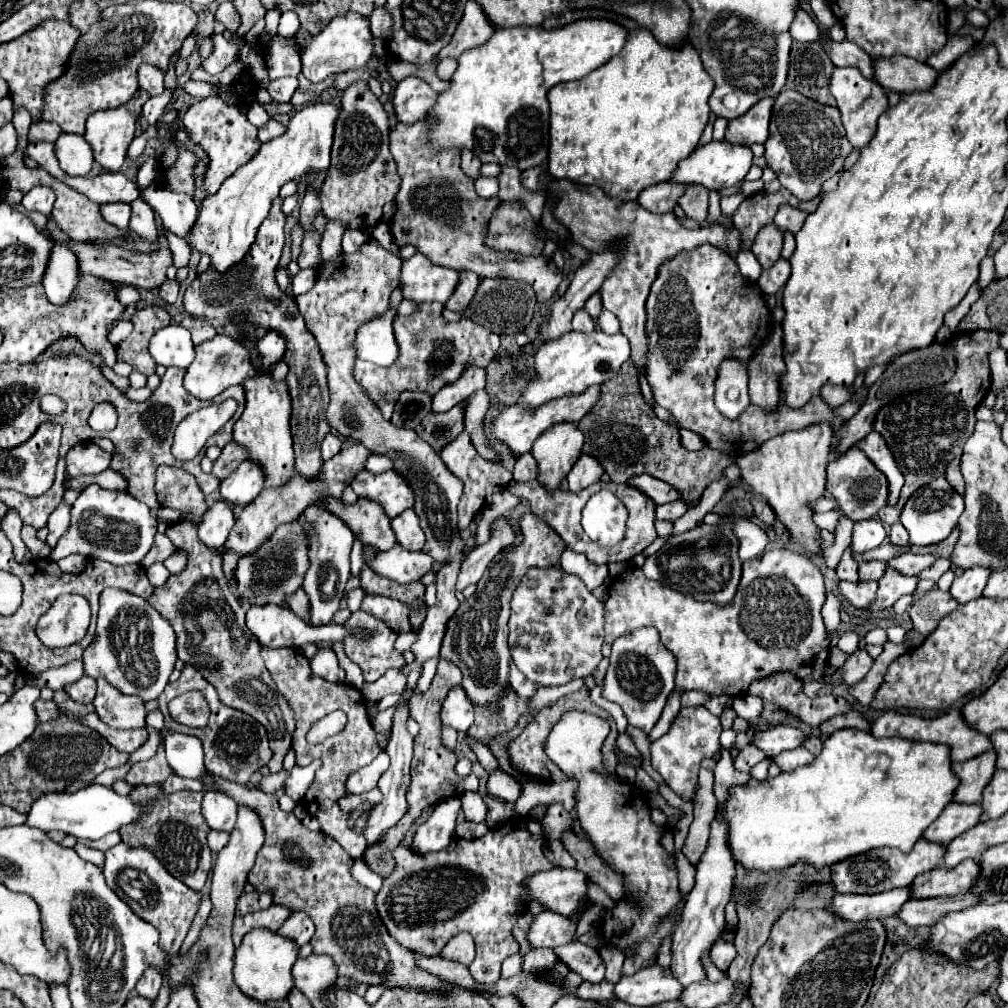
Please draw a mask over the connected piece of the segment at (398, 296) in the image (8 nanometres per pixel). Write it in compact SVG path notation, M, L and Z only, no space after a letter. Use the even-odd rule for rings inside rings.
M402 288L392 290L390 304L384 314L374 316L356 330L354 350L360 360L374 362L376 366L388 366L396 360L396 340L392 332L392 320L402 302Z

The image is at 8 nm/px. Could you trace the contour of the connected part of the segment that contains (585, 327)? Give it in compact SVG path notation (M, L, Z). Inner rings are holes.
M580 308L580 310L576 310L576 314L574 314L572 328L574 328L576 332L594 332L594 318L592 318L584 308Z

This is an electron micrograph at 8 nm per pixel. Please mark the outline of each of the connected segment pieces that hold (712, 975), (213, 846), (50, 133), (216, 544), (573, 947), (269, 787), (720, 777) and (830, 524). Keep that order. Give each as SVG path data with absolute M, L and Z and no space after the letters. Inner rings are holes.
M706 954L706 956L702 958L702 966L704 966L704 970L706 970L706 978L708 978L708 980L720 980L720 978L724 978L724 974L710 962L710 954Z
M210 830L208 832L208 846L212 852L220 852L226 844L228 844L230 834L228 832L220 832L220 830Z
M34 122L30 126L30 142L36 142L36 140L46 140L46 142L56 142L58 136L60 136L62 128L58 124L52 124L52 122Z
M218 500L202 516L202 520L198 524L198 536L210 548L222 548L228 538L228 532L232 530L232 524L234 524L232 508L228 504L224 504L224 500Z
M572 942L560 948L554 948L556 956L576 974L582 976L586 982L600 982L604 978L604 960L600 958L598 950L594 950L588 944Z
M282 768L282 770L280 770L280 772L276 772L276 774L264 776L264 778L262 778L262 782L260 782L260 790L264 790L264 792L276 792L276 790L280 790L280 788L284 786L284 782L286 782L288 775L288 770L284 770L284 768Z
M728 750L721 751L721 758L719 761L714 769L713 792L717 799L718 805L721 806L727 800L728 790L730 790L730 788L734 788L734 786L748 784L748 780L750 780L750 774L738 772L738 770L734 768L734 764L732 764L732 758L730 758L730 753ZM723 792L726 792L725 798Z
M837 508L828 512L817 512L814 514L813 520L820 529L826 529L834 533L841 516L842 511Z

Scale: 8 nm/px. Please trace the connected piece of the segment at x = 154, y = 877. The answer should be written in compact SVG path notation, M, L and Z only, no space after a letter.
M122 842L106 852L106 864L102 872L106 876L106 884L120 896L120 900L124 900L136 916L150 922L160 932L160 948L168 956L174 956L180 950L182 940L186 938L188 928L198 912L202 894L190 890L184 882L170 876L156 856L152 856L152 852L144 848L130 848Z

